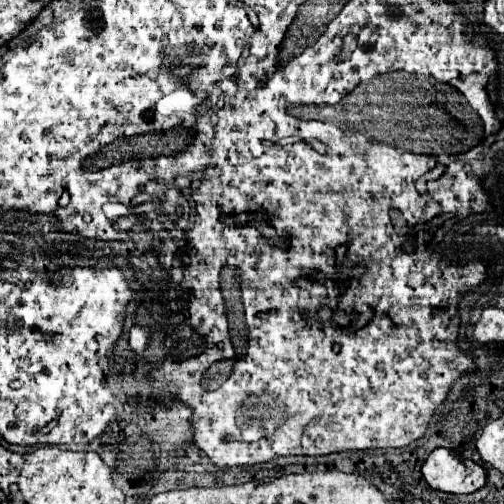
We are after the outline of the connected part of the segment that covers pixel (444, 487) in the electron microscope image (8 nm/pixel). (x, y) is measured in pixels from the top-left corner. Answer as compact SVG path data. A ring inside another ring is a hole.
M442 447L430 453L422 473L432 489L454 495L468 495L486 485L486 471L482 465Z

